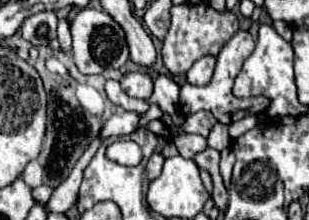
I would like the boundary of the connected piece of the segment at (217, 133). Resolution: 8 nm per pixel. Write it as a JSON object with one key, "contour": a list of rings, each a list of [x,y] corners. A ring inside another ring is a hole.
{"contour":[[[216,123],[216,125],[210,129],[206,141],[208,141],[208,147],[212,147],[212,149],[218,149],[218,151],[224,149],[224,145],[230,145],[228,127],[222,125],[222,123]]]}

